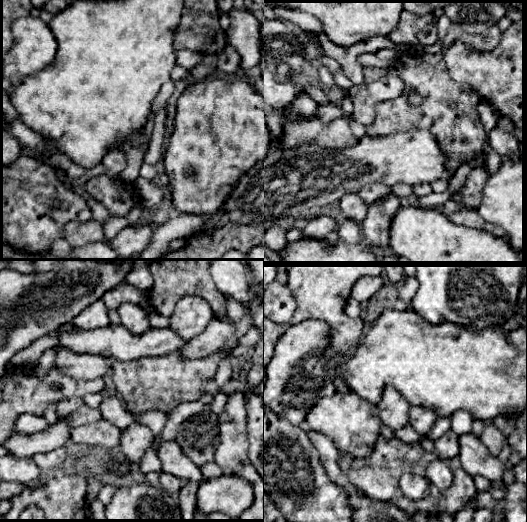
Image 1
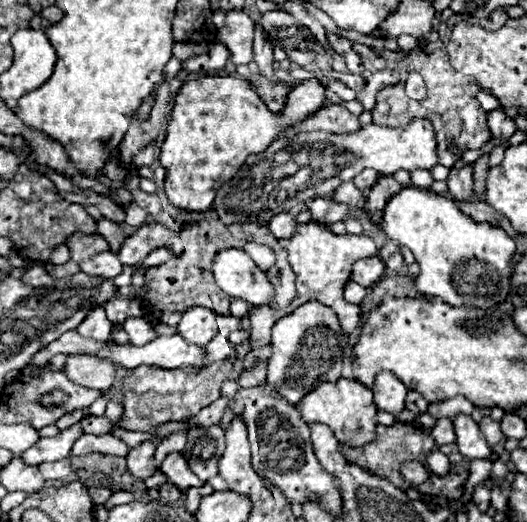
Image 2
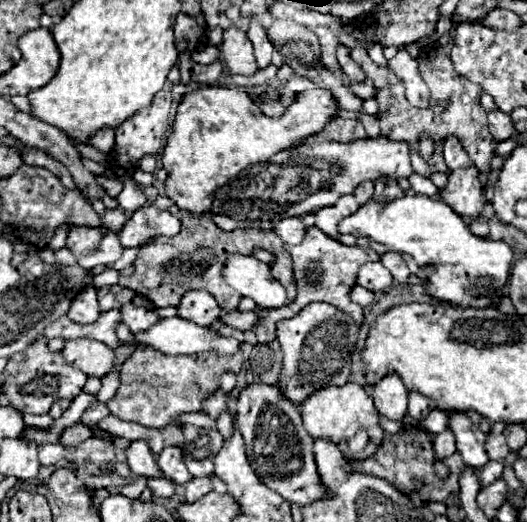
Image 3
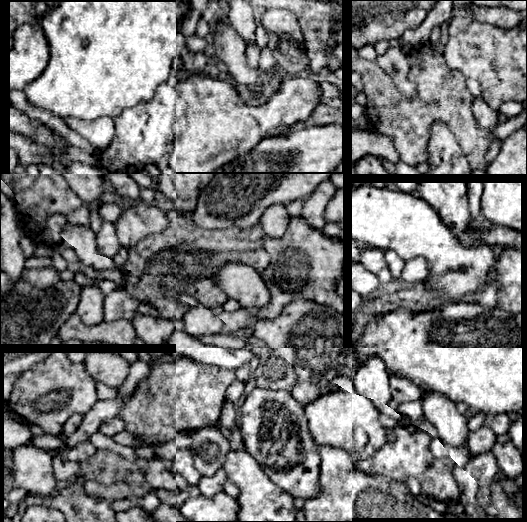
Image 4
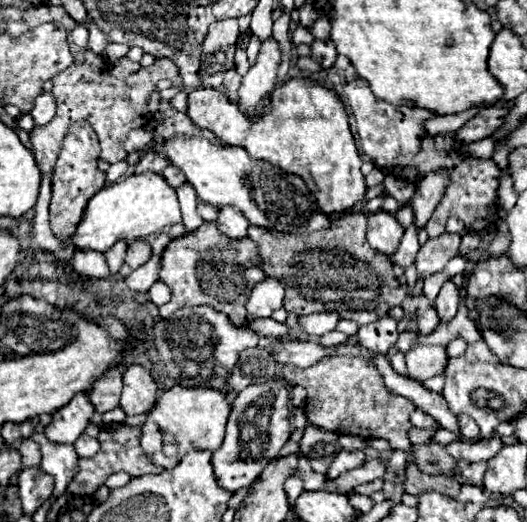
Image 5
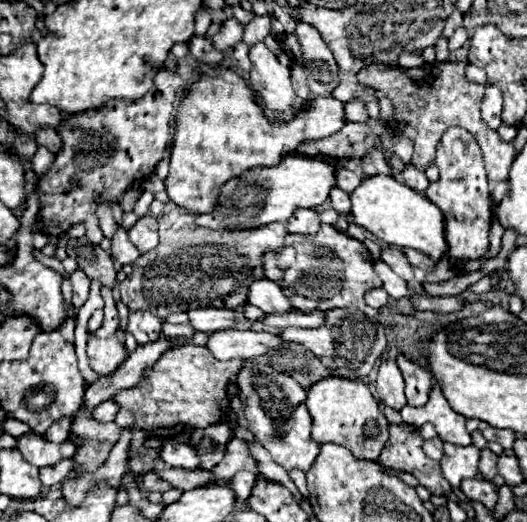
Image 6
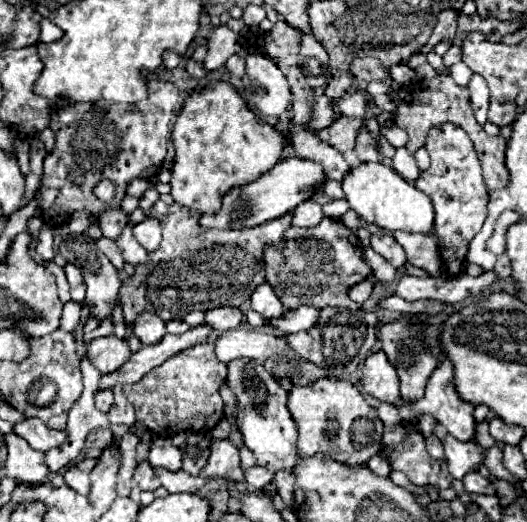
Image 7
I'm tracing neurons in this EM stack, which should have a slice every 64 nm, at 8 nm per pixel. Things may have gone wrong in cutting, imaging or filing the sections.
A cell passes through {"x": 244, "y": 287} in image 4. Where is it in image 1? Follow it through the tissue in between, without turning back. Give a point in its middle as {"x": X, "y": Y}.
{"x": 234, "y": 277}

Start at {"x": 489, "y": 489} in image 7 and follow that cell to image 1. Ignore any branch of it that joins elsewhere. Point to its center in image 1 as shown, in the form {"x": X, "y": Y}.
{"x": 482, "y": 520}

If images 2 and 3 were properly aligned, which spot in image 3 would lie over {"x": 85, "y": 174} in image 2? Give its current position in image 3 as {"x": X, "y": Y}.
{"x": 85, "y": 165}

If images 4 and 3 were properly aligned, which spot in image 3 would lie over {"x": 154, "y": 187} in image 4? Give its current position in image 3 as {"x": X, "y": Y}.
{"x": 160, "y": 191}

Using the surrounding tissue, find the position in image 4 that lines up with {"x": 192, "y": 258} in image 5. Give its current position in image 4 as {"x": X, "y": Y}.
{"x": 317, "y": 252}

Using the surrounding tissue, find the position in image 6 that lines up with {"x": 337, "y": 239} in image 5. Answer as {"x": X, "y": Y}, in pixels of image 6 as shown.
{"x": 190, "y": 238}

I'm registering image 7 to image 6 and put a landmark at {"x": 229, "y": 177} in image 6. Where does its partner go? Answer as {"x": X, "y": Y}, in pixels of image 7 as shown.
{"x": 232, "y": 180}

